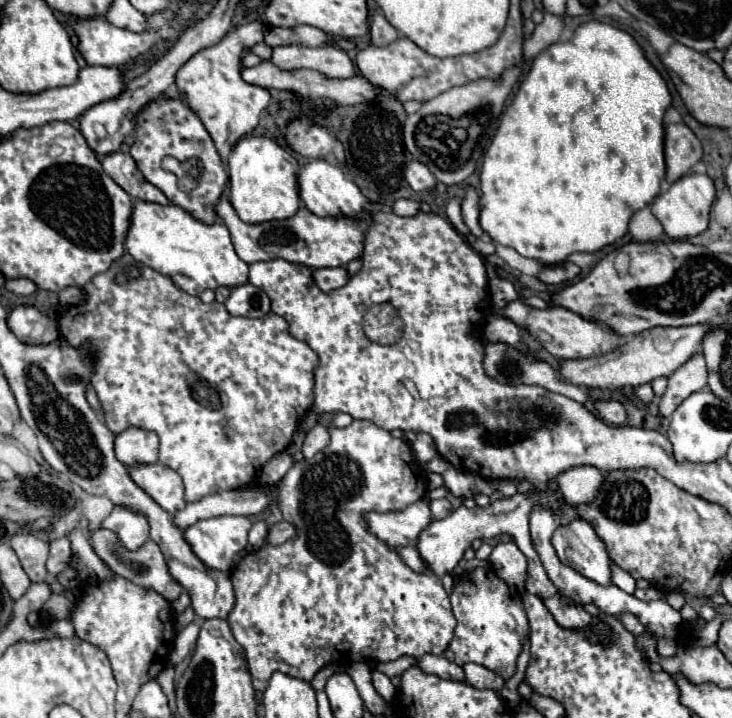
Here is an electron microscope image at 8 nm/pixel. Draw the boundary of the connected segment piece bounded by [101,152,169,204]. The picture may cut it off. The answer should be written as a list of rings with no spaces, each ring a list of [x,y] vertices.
[[[115,152],[107,154],[103,160],[103,170],[123,188],[133,200],[147,200],[147,202],[157,202],[157,204],[169,204],[167,196],[153,186],[151,182],[145,180],[145,176],[139,172],[137,162],[131,158],[131,154],[125,152]]]

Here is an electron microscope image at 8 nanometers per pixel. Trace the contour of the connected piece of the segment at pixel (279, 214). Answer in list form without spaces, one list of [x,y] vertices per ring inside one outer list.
[[[265,136],[241,138],[229,156],[229,200],[239,218],[249,224],[291,218],[301,204],[297,172],[299,162],[277,142]]]

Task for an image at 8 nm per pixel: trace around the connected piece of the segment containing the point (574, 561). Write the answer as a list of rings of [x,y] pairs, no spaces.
[[[575,518],[569,524],[561,524],[557,526],[557,530],[553,532],[551,544],[559,556],[559,560],[565,566],[571,566],[575,572],[579,572],[581,576],[597,582],[597,584],[611,584],[611,556],[603,544],[603,540],[595,534],[593,526],[583,520],[583,518]]]

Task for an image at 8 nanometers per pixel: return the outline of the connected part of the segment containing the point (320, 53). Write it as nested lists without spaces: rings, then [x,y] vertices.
[[[277,46],[269,58],[275,66],[283,70],[297,70],[297,68],[311,68],[331,78],[349,78],[355,74],[353,62],[345,50],[337,46],[319,46],[319,48],[305,48],[305,46]]]

